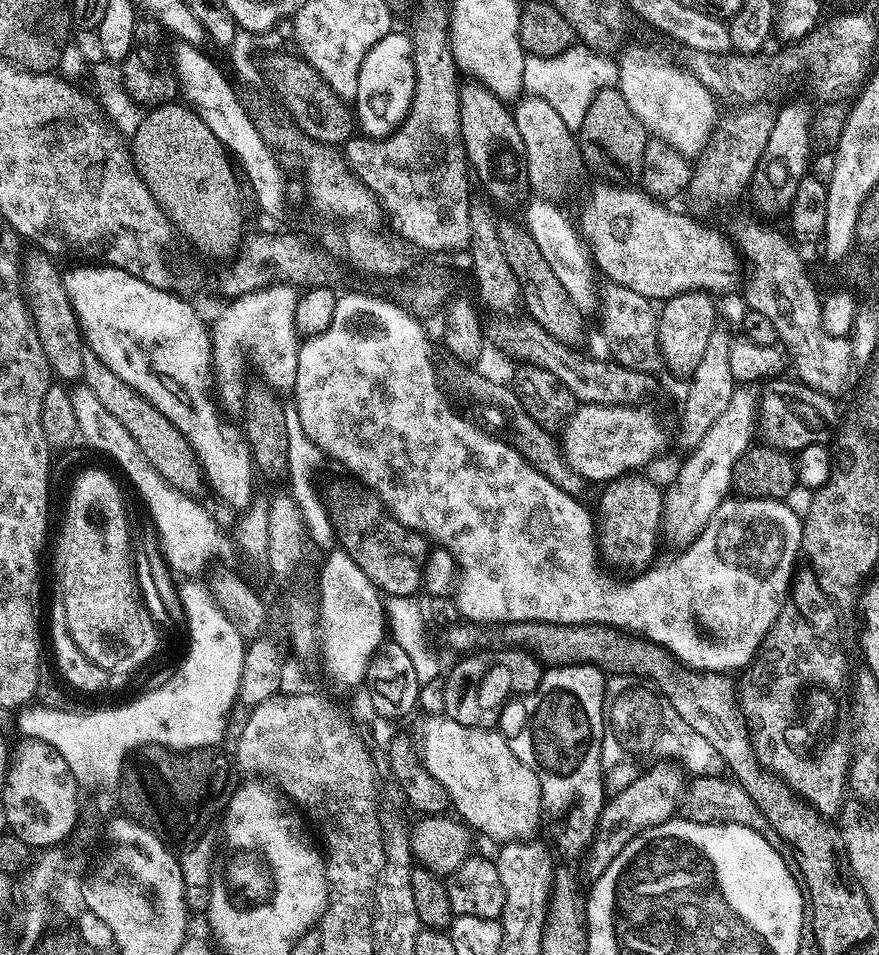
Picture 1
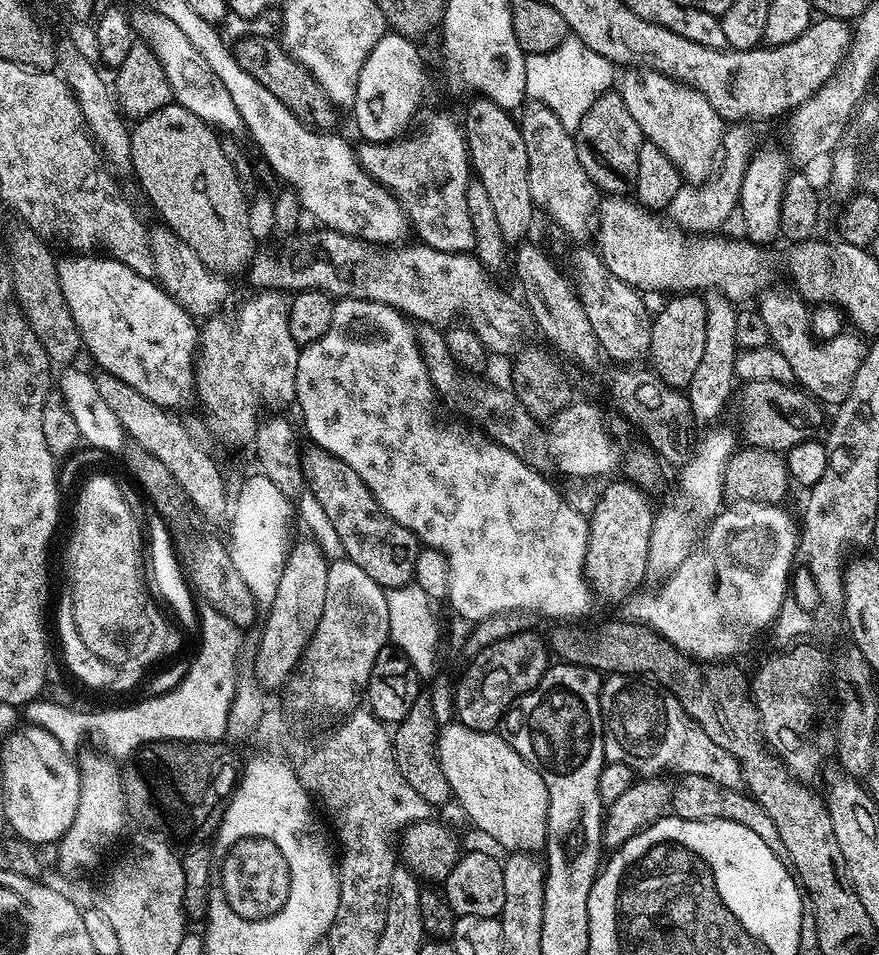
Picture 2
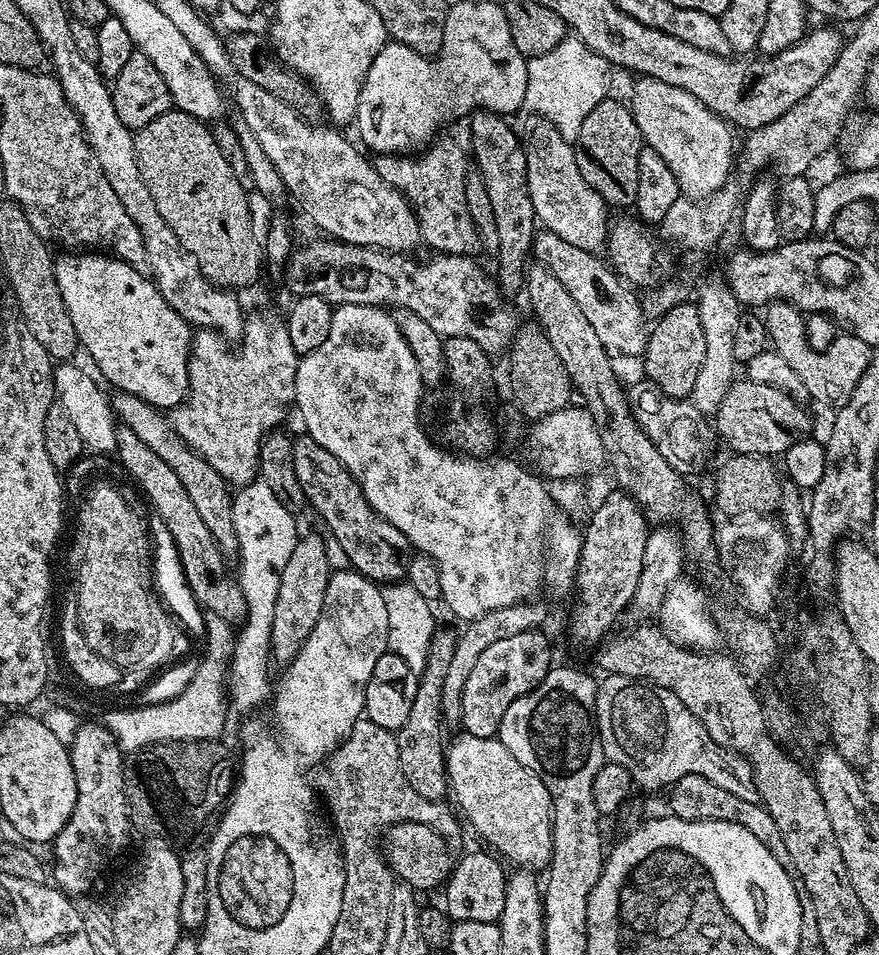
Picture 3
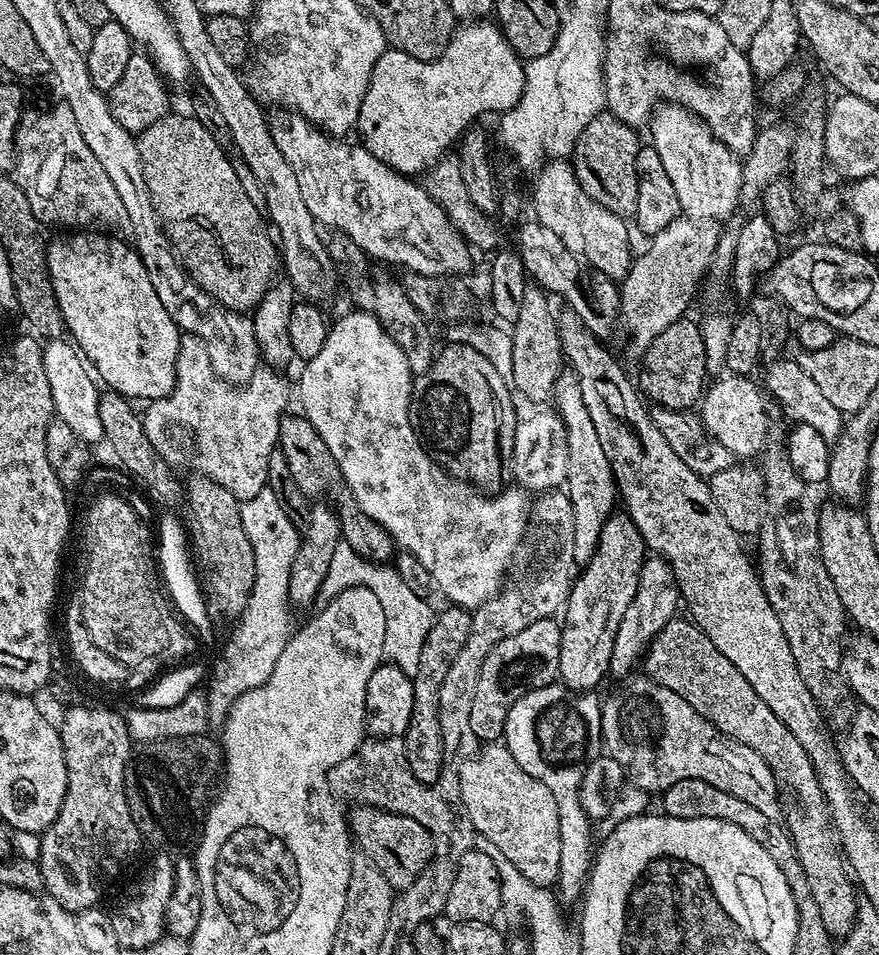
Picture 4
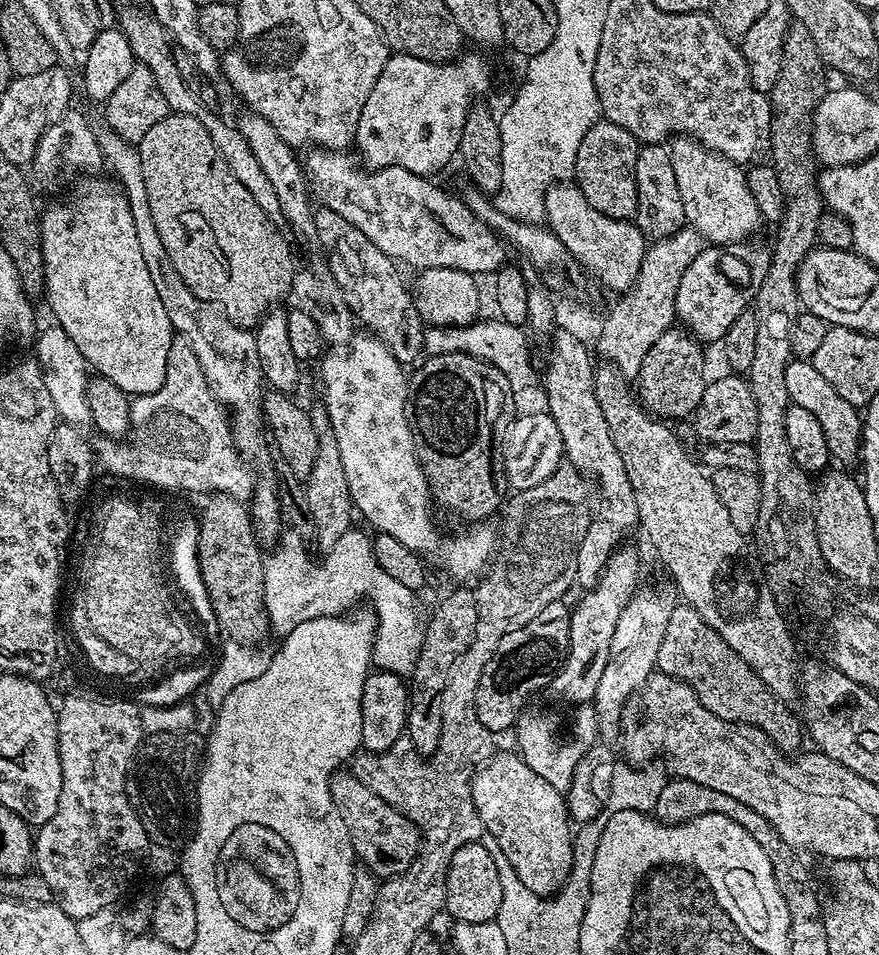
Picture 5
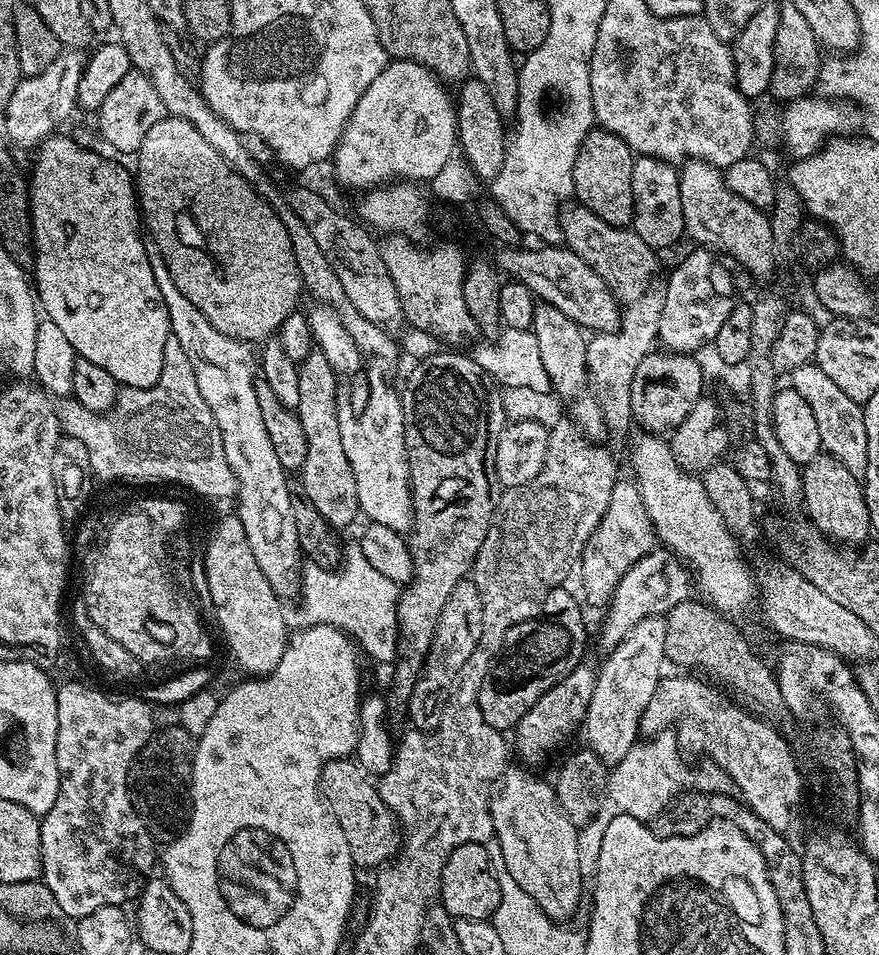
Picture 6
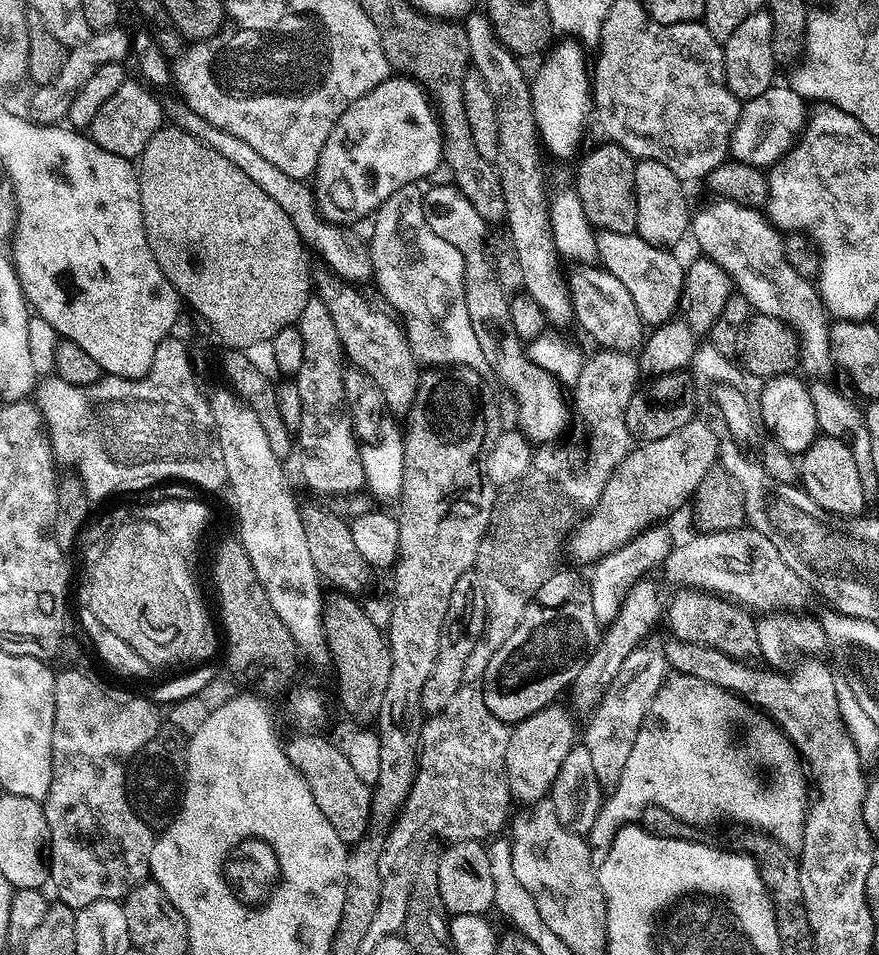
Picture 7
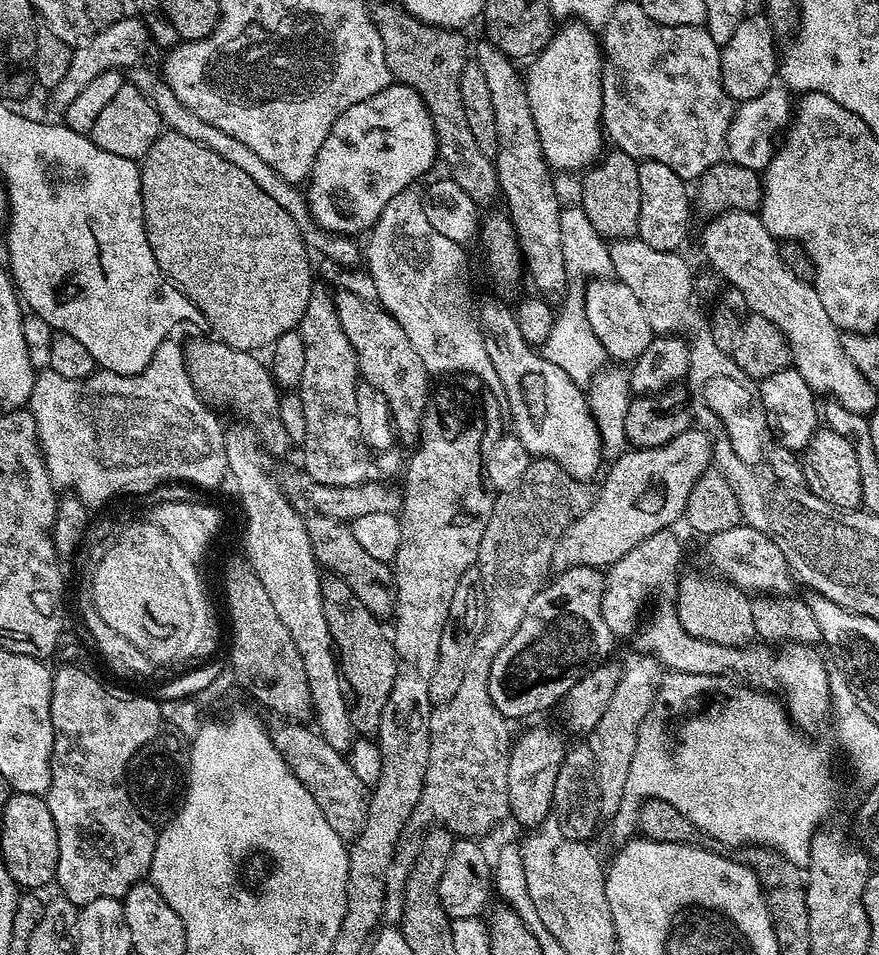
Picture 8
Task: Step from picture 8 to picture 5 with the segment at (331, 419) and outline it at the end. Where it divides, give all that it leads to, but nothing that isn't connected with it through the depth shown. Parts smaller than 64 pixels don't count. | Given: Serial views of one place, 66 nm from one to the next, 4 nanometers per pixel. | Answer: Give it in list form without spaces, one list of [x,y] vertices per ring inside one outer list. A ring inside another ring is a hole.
[[[322,406],[311,409],[312,425],[318,434],[318,458],[314,458],[314,470],[310,470],[304,484],[304,493],[308,503],[308,512],[312,516],[314,541],[321,548],[321,553],[328,553],[349,529],[353,527],[354,509],[350,490],[346,486],[346,470],[342,470],[342,454],[338,454],[338,442],[330,426],[328,412]]]

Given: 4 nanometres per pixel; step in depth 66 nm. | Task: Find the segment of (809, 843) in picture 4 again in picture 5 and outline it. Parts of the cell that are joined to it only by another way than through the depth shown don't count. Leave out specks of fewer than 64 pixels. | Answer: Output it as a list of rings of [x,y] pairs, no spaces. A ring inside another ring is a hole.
[[[677,603],[670,614],[666,638],[662,638],[662,646],[658,646],[656,667],[667,676],[689,684],[698,702],[702,702],[710,714],[723,720],[747,724],[750,728],[762,729],[785,754],[795,753],[801,747],[802,724],[797,713],[784,709],[787,707],[764,685],[762,678],[758,678],[758,674],[754,674],[754,670],[742,662],[742,658],[689,604]]]

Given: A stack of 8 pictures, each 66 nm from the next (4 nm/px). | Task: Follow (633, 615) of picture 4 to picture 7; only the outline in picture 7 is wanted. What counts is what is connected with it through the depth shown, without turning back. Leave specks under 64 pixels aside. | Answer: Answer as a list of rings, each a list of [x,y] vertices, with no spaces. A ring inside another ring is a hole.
[[[641,642],[635,650],[622,662],[618,674],[606,690],[601,700],[596,701],[591,709],[592,717],[588,720],[588,729],[583,729],[582,742],[586,750],[590,750],[590,758],[594,765],[594,774],[598,774],[601,789],[615,788],[622,770],[626,770],[626,762],[630,758],[630,750],[634,750],[634,742],[638,738],[638,730],[648,716],[648,707],[654,698],[660,695],[660,688],[669,675],[668,660],[664,657],[664,648],[653,642]]]

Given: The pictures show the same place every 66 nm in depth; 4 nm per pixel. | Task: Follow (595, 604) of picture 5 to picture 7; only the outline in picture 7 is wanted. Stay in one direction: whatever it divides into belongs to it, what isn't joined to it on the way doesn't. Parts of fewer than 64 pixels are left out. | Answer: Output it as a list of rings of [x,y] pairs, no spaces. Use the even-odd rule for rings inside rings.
[[[553,702],[542,710],[530,714],[522,723],[515,725],[508,733],[506,742],[506,771],[508,790],[517,801],[526,800],[532,804],[545,799],[551,793],[554,778],[558,778],[558,766],[566,759],[566,754],[578,743],[578,728],[572,716],[560,705]]]

